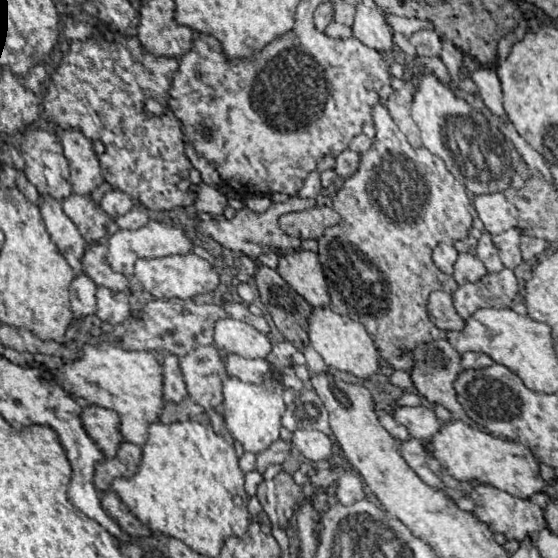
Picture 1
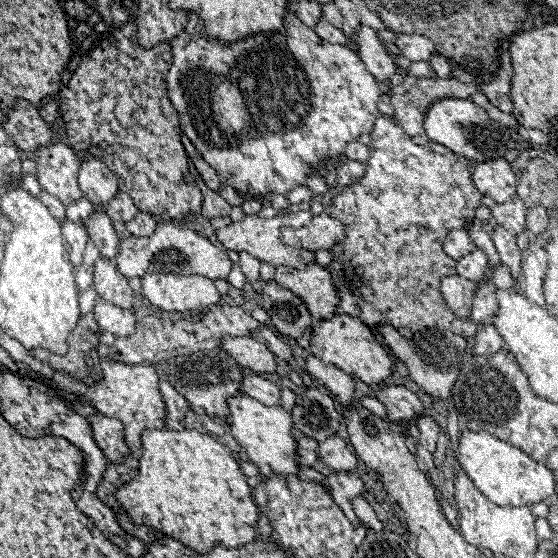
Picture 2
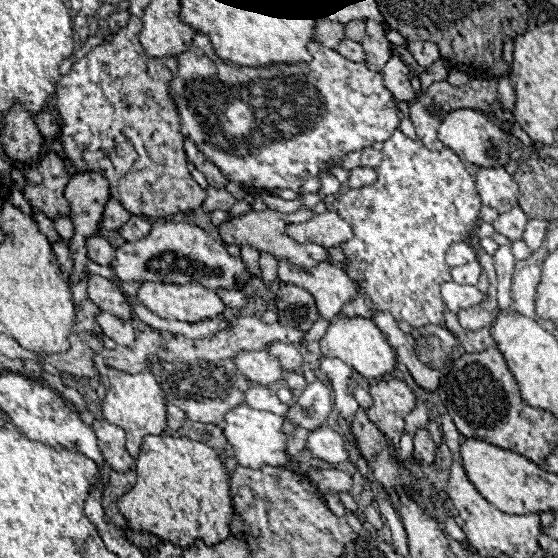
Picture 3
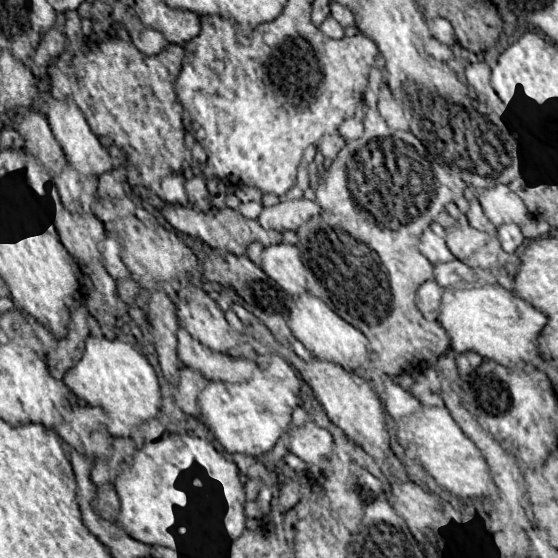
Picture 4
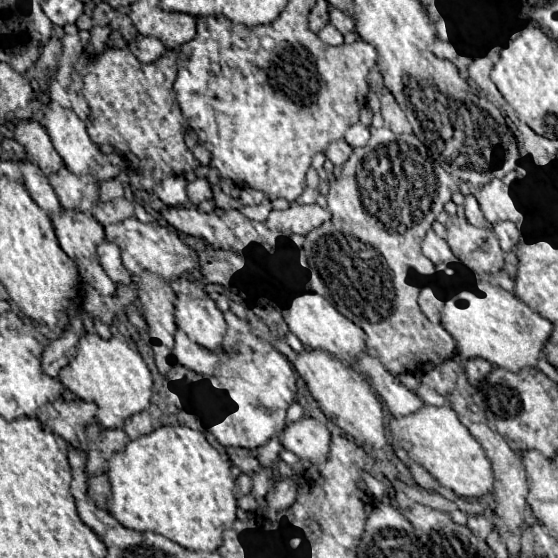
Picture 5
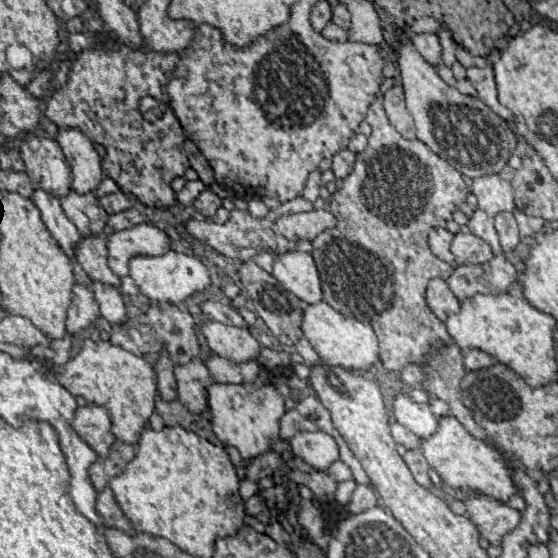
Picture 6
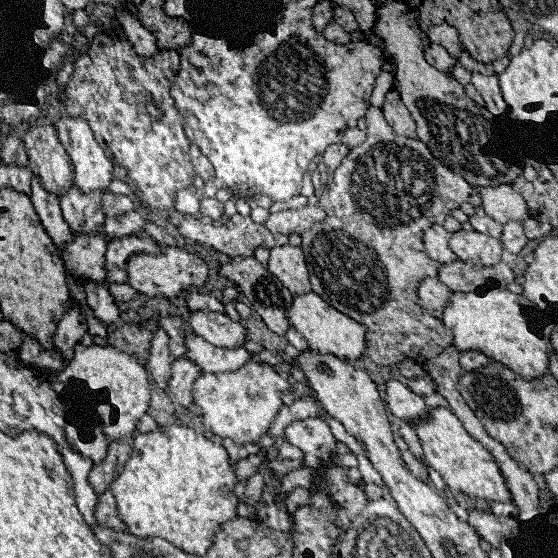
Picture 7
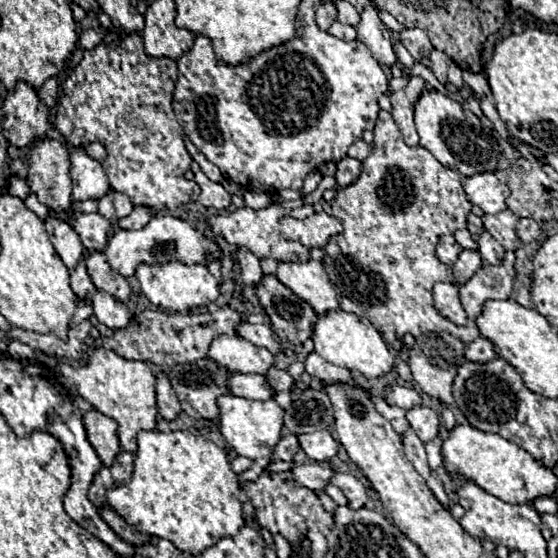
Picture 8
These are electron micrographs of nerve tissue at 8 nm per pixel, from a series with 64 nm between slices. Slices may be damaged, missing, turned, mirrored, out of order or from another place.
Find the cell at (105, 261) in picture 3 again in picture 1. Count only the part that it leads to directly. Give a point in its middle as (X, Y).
(92, 221)

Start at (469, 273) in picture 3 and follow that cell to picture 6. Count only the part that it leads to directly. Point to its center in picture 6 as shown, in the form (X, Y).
(468, 249)

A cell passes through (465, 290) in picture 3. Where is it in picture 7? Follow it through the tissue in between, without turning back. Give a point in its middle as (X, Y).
(434, 294)

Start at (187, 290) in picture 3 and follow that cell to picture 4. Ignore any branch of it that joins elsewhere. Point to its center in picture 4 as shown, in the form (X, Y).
(155, 256)

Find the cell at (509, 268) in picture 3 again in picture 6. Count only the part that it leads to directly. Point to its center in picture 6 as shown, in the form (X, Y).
(480, 224)

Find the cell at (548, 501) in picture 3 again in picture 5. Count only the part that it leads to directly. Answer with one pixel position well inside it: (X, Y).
(433, 436)

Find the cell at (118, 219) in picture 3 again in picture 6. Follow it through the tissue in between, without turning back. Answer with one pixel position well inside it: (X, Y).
(118, 202)

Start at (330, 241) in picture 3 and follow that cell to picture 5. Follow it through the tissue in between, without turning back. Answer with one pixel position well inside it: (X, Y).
(299, 219)

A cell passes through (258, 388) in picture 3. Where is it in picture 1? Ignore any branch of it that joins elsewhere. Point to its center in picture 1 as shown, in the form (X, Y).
(252, 371)

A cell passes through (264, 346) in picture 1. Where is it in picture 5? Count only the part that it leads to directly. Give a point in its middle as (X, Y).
(197, 317)

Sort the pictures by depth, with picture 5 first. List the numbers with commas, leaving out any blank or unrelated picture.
5, 4, 7, 6, 1, 8, 2, 3

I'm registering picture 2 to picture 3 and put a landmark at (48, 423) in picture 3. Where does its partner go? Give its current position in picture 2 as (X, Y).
(43, 420)

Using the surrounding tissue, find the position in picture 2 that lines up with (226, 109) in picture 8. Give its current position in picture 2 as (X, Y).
(217, 91)

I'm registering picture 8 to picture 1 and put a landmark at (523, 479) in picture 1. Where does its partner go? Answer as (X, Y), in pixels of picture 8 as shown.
(513, 482)

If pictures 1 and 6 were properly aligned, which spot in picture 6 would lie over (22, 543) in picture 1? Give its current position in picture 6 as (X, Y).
(23, 549)

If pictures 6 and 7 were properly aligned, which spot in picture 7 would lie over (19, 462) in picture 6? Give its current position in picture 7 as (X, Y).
(22, 474)

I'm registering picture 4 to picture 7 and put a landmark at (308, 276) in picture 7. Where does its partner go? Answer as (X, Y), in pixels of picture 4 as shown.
(311, 281)

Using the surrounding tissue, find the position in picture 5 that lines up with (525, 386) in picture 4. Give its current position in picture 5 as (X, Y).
(536, 393)

